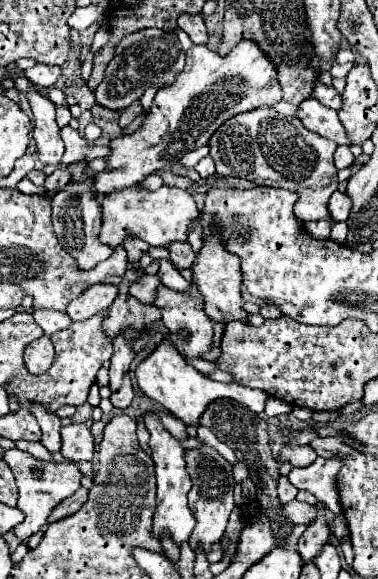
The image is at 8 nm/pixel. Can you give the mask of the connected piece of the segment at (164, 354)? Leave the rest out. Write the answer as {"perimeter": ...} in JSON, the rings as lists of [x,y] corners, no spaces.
{"perimeter":[[[163,341],[145,361],[139,363],[139,367],[135,369],[135,377],[137,377],[137,383],[139,383],[141,391],[147,397],[159,401],[171,415],[181,419],[185,425],[195,425],[197,427],[199,417],[205,411],[205,407],[209,403],[217,401],[217,399],[229,399],[229,401],[247,405],[257,415],[263,413],[263,409],[265,409],[267,395],[263,391],[249,389],[249,387],[243,387],[243,385],[237,385],[237,383],[211,381],[209,377],[205,377],[203,373],[199,373],[191,365],[187,365],[183,361],[183,357],[179,355],[179,351],[169,341]]]}

